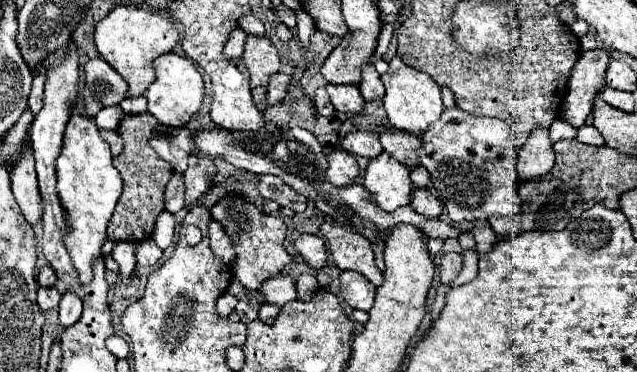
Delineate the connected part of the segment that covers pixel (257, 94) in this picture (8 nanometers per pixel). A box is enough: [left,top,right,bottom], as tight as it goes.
[243,36,281,104]

